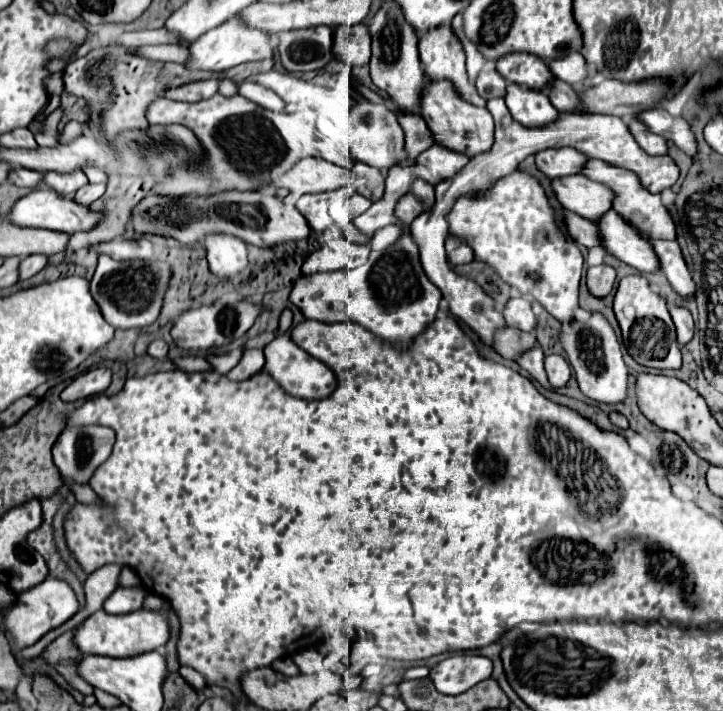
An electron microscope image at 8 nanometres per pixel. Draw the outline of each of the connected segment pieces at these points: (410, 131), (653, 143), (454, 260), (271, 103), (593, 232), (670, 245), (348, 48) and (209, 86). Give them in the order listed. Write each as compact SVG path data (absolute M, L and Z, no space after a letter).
M398 114L398 122L402 122L406 136L406 162L402 162L402 168L414 166L418 154L434 146L434 138L420 114Z
M630 116L628 118L628 128L632 132L632 136L636 138L636 142L648 152L648 154L666 154L668 146L666 146L666 140L658 134L652 134L650 130L646 130L646 126L642 126L642 122L638 122L638 116Z
M452 236L446 238L446 256L448 256L448 262L450 262L452 266L474 260L472 250L468 250L466 246L462 246L462 242L456 240L456 238L452 238Z
M246 82L240 86L240 94L248 100L252 100L254 104L262 106L262 108L268 108L268 110L274 110L274 112L282 112L284 110L284 100L278 98L270 88L264 88L260 84L252 84L252 82Z
M566 212L566 226L568 226L568 232L570 236L586 246L586 248L602 248L602 238L598 234L598 226L592 222L592 220L586 220L578 214L572 214L572 212Z
M652 240L656 254L662 262L662 272L668 278L668 282L694 282L690 268L682 256L678 242L668 240Z
M364 24L338 26L334 30L334 52L350 66L364 66L370 62L370 32Z
M202 80L202 82L190 82L186 86L166 90L164 94L166 94L166 98L172 98L172 100L200 102L200 100L206 100L206 98L218 94L218 88L220 88L220 80Z

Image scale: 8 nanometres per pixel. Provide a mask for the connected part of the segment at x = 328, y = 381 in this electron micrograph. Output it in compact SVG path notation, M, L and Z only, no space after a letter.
M278 334L266 348L264 348L264 354L266 354L266 364L264 364L264 370L284 388L286 394L290 396L296 396L296 398L304 398L304 400L320 400L320 398L328 398L338 382L334 378L334 372L322 364L320 360L312 358L308 352L304 352L302 348L298 348L292 338L288 334Z

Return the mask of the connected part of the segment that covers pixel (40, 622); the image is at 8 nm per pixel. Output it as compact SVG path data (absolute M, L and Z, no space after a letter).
M46 578L40 586L34 586L32 590L18 596L18 600L4 612L4 626L16 646L26 648L36 644L46 632L62 626L66 620L70 620L78 612L78 600L74 590L66 580L60 578Z

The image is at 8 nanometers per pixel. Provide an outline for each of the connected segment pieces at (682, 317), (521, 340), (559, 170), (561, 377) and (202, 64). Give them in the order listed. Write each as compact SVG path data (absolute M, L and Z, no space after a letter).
M672 308L670 314L672 314L672 320L674 320L676 330L678 330L678 342L684 346L686 342L692 340L692 334L694 334L692 314L686 308Z
M502 328L502 330L498 330L498 334L494 334L496 352L508 360L516 360L520 352L532 348L534 344L536 344L536 336L532 332Z
M564 146L564 148L547 148L536 154L539 156L538 170L550 178L564 178L570 174L582 172L582 166L588 162L588 156L580 154L578 150Z
M546 356L544 358L544 368L546 368L546 374L548 374L548 380L554 388L562 388L566 386L566 382L570 380L572 376L572 370L570 370L570 364L564 360L564 356Z
M238 16L226 20L218 28L208 30L206 34L202 34L202 38L198 38L198 42L192 42L188 46L188 50L190 50L190 54L188 54L188 58L182 66L186 70L208 70L208 72L222 72L222 70L234 68L242 62L264 60L264 58L272 56L272 46L268 42L268 34L242 26L238 22Z

